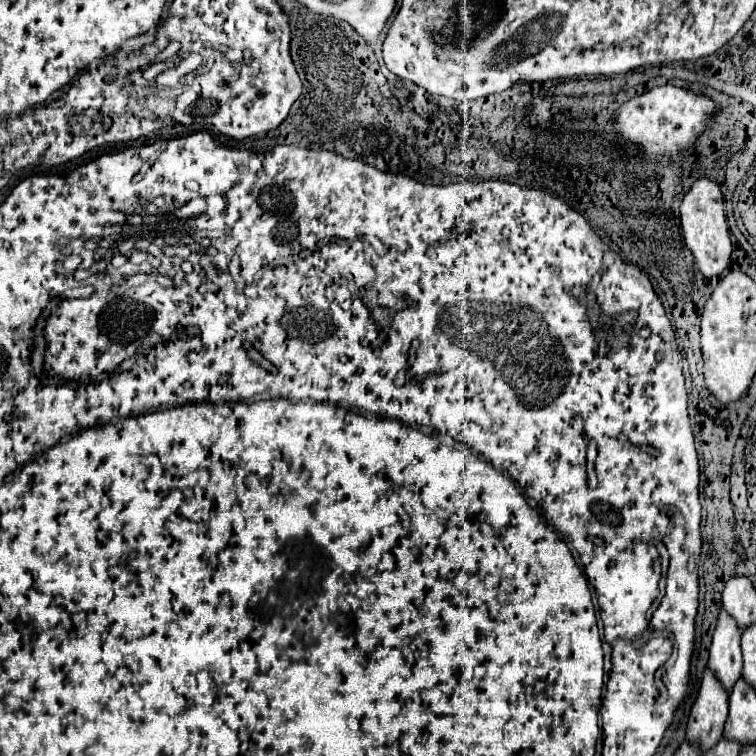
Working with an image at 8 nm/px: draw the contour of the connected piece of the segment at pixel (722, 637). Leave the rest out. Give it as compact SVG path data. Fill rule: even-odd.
M720 610L720 618L712 636L708 668L726 690L732 690L742 672L740 630L734 626L734 620L724 610Z

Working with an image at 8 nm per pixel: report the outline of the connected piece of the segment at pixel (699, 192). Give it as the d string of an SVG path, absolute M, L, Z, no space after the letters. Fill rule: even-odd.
M706 178L696 180L690 192L682 200L680 220L682 220L684 242L694 256L694 266L700 270L704 278L718 276L728 266L732 254L732 242L730 242L730 232L724 216L724 200L722 200L720 186Z

